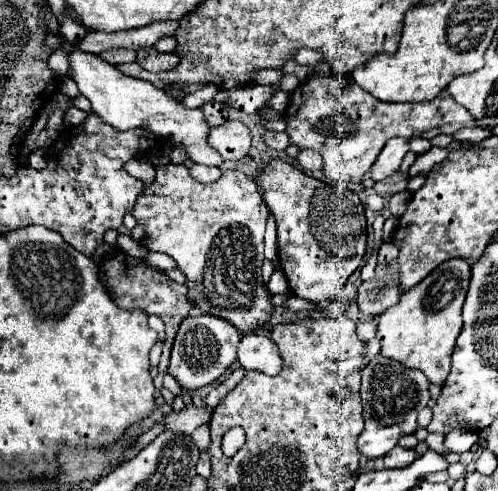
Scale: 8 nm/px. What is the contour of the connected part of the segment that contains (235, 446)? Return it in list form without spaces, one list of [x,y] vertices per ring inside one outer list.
[[[235,427],[227,431],[226,434],[231,434],[224,436],[231,436],[231,439],[224,438],[223,448],[226,448],[227,457],[232,457],[245,443],[245,432],[242,428]]]

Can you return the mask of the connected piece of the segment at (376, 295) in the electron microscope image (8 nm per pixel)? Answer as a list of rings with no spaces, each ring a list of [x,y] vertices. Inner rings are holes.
[[[382,243],[376,261],[376,275],[370,283],[362,283],[356,303],[364,315],[380,315],[400,299],[398,289],[398,247],[394,243]]]

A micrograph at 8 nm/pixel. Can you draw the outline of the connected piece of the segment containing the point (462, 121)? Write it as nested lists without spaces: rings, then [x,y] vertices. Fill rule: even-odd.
[[[310,75],[298,89],[290,93],[284,111],[290,143],[304,149],[314,149],[322,155],[322,171],[336,183],[360,183],[362,175],[372,167],[378,153],[392,137],[426,137],[438,133],[456,135],[462,127],[480,127],[472,121],[470,111],[458,105],[444,89],[438,97],[426,103],[388,103],[370,97],[349,75]]]

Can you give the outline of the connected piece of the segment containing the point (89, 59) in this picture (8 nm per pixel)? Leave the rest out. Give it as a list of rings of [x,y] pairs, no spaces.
[[[48,31],[44,45],[50,51],[64,51],[68,55],[70,73],[72,73],[72,79],[78,83],[78,91],[90,99],[92,111],[100,115],[106,123],[116,127],[118,131],[144,127],[158,137],[172,137],[172,143],[184,145],[188,151],[188,157],[194,163],[216,165],[216,167],[224,163],[224,159],[206,143],[210,125],[204,121],[204,113],[200,109],[188,109],[182,103],[174,101],[170,95],[166,95],[162,89],[156,89],[152,83],[120,73],[114,65],[106,63],[102,57],[82,51],[78,49],[78,45],[70,45],[70,41],[66,41],[60,33]]]

